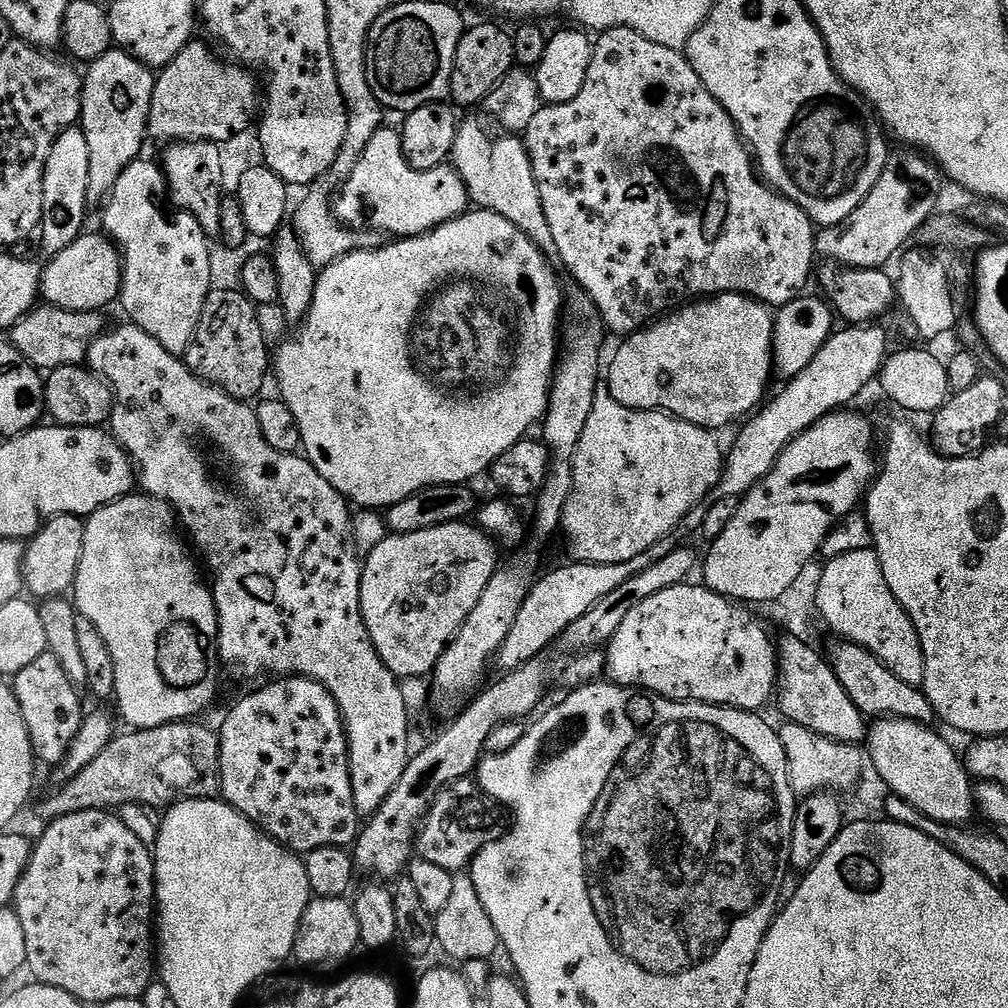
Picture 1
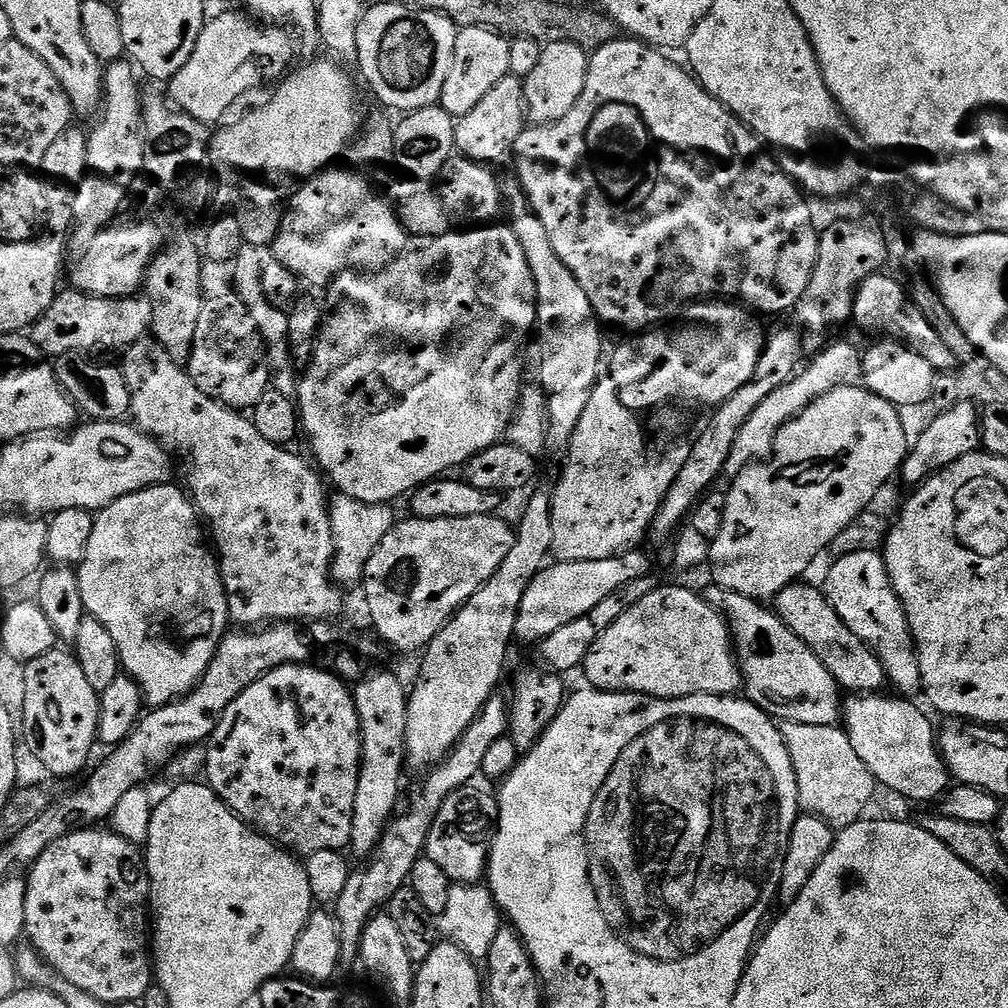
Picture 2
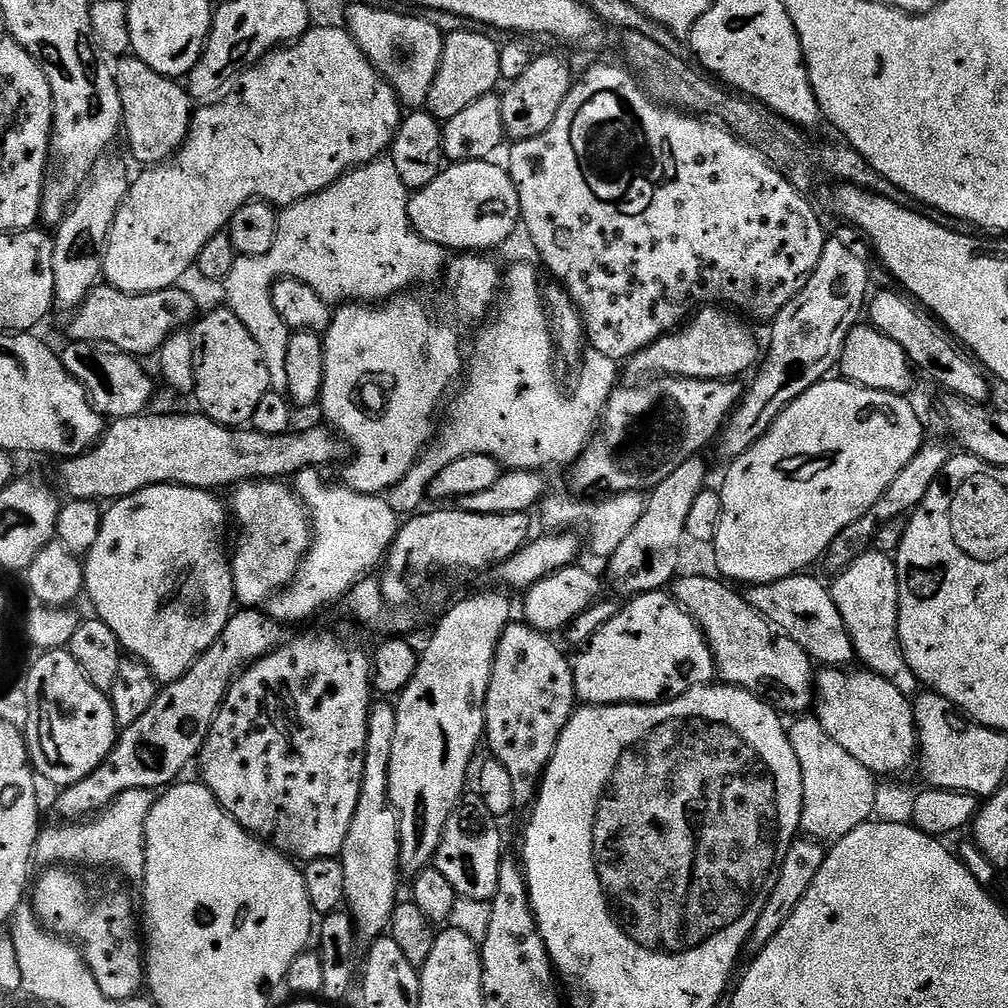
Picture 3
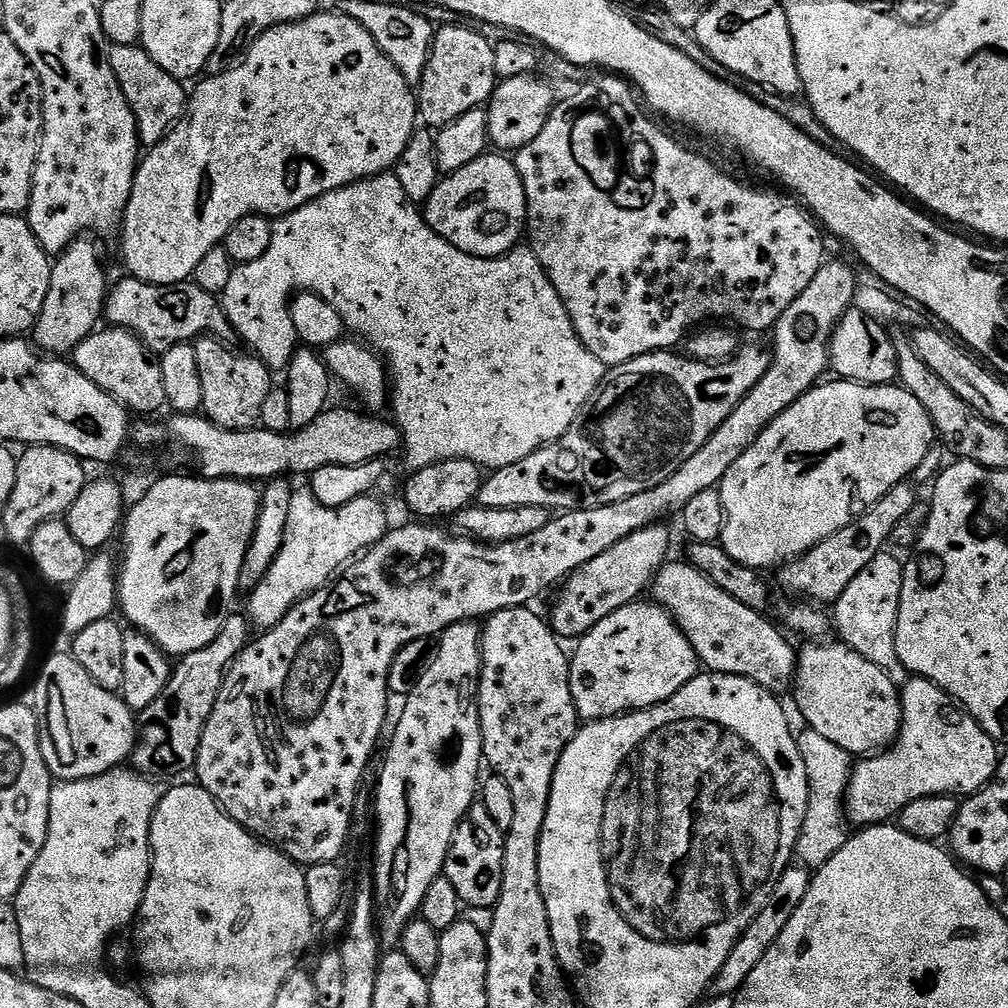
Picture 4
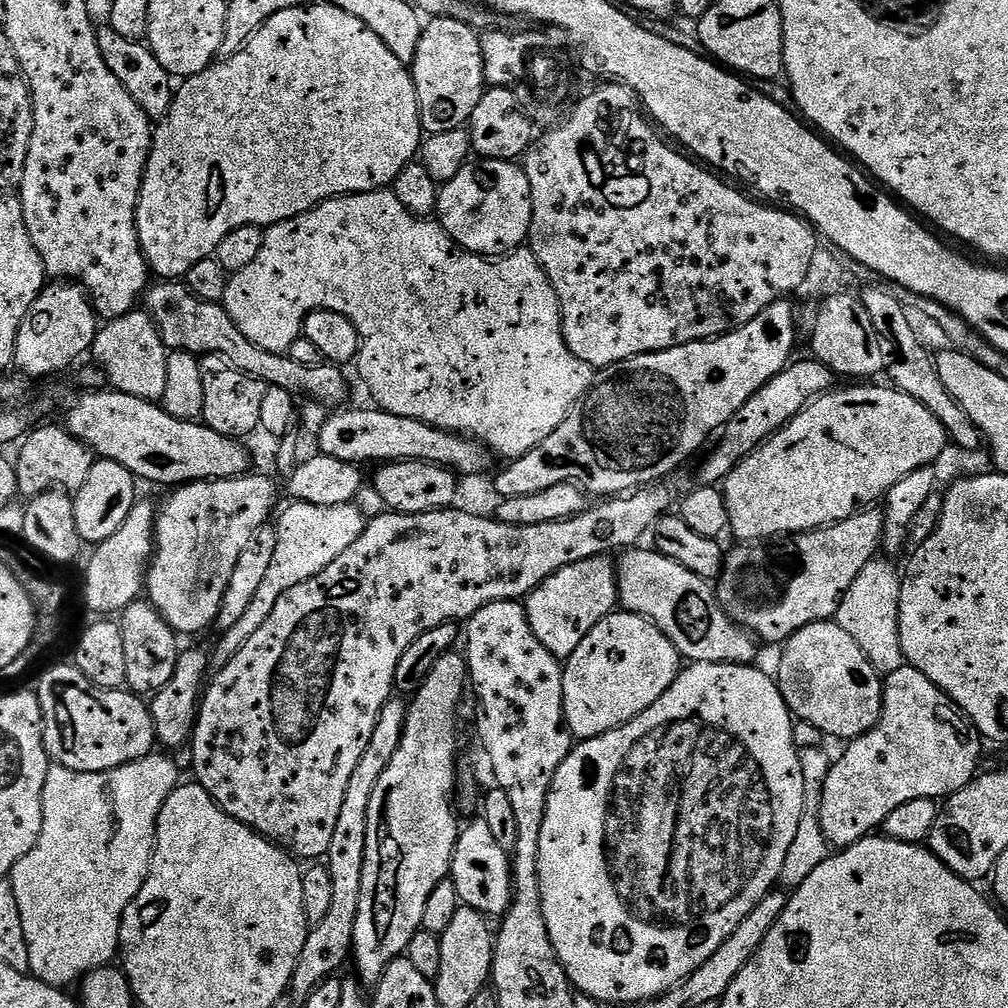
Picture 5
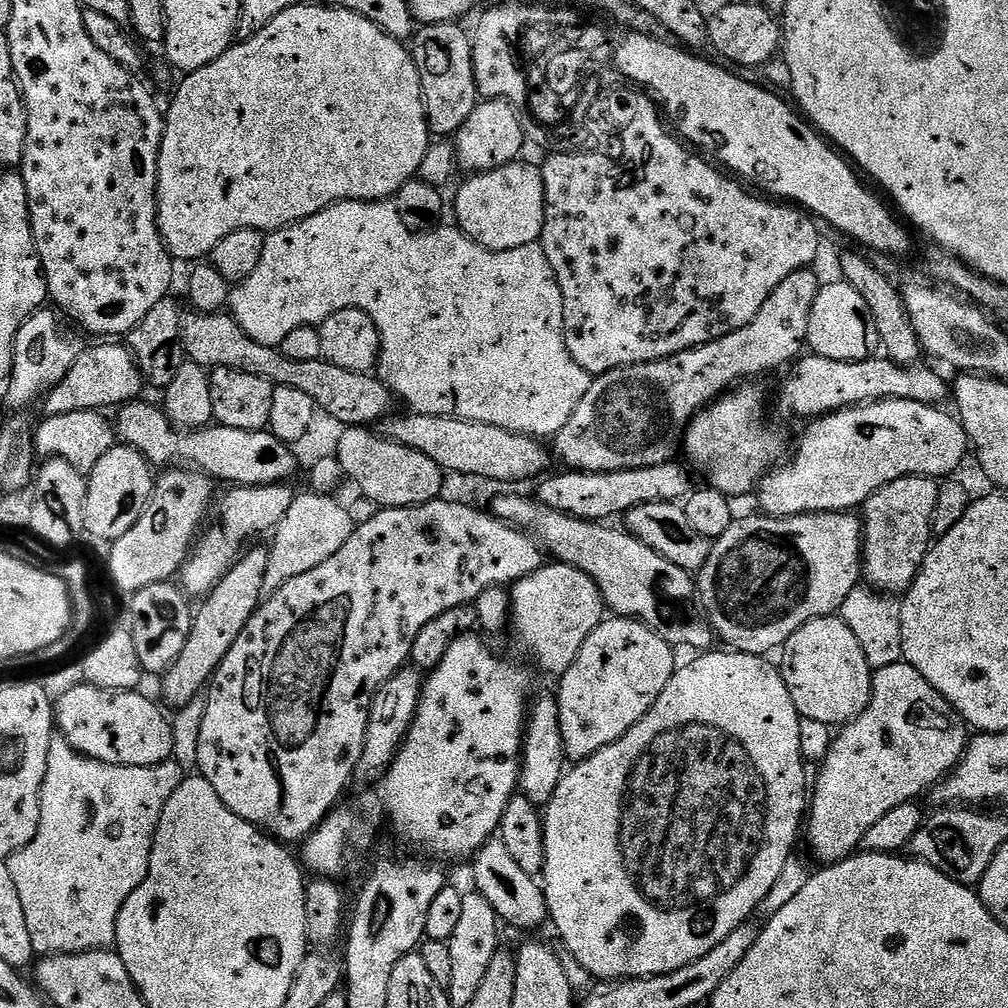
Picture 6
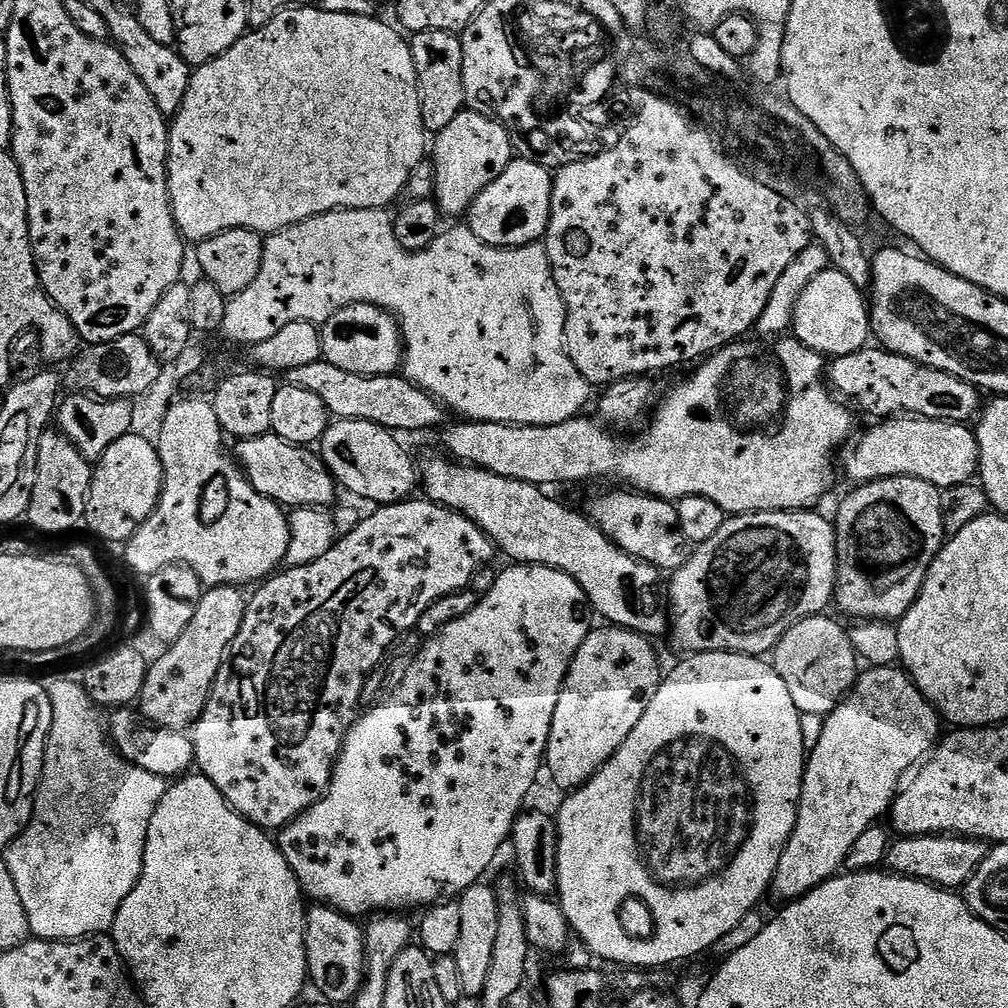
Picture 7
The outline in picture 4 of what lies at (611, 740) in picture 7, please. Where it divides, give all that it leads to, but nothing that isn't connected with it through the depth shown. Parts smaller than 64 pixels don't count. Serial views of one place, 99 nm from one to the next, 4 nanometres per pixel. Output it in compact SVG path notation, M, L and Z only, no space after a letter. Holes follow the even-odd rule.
M637 602L614 610L598 622L585 636L579 637L576 653L570 656L570 694L574 698L577 717L581 721L605 720L611 716L622 716L641 708L652 708L669 700L686 682L690 682L701 671L700 659L694 646L682 634L676 621L666 609L655 602Z

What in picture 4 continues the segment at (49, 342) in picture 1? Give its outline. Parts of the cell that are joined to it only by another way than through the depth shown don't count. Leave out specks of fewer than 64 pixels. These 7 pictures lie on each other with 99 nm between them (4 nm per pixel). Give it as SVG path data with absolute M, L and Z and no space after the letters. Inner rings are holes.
M123 279L111 285L104 305L104 316L109 325L133 332L149 352L163 354L179 344L195 342L208 333L224 342L233 339L232 326L224 317L221 301L194 282L151 284Z

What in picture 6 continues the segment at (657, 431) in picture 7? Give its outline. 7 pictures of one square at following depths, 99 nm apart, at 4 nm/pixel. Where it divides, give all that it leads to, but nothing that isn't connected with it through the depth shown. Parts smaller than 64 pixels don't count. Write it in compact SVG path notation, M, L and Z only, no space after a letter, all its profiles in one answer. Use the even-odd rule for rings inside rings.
M741 382L696 413L689 422L682 441L683 455L688 455L689 462L712 479L709 480L711 487L723 496L737 498L751 488L753 491L781 459L784 448L779 434L760 432L767 408L768 396L760 382ZM389 415L383 421L383 435L398 444L405 444L410 450L418 450L418 454L426 454L426 458L433 460L445 473L457 472L460 476L481 476L484 480L497 480L500 484L516 484L519 480L535 481L549 471L550 452L540 445L543 443L539 439L450 416L396 415Z

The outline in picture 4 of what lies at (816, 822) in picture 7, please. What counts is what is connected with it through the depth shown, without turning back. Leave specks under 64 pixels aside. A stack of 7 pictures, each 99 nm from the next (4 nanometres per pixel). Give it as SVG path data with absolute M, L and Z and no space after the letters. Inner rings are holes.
M919 678L905 679L900 693L900 708L904 712L900 733L891 748L861 759L852 769L852 777L848 779L848 788L844 791L844 815L849 825L875 826L891 821L918 798L956 793L967 798L979 788L985 788L996 775L997 741L988 736L976 719L957 706L952 697L934 682Z

